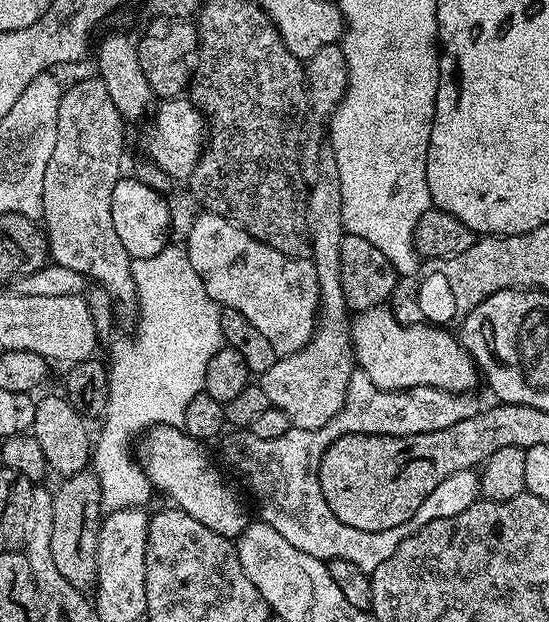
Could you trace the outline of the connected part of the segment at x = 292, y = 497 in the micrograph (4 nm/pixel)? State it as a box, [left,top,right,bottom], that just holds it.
[221,370,480,574]

